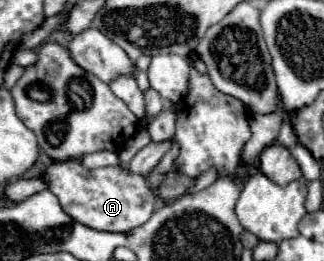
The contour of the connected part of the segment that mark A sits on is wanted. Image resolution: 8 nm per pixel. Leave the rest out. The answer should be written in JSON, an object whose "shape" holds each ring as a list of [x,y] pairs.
{"shape":[[[79,161],[53,163],[43,177],[65,209],[75,221],[97,229],[97,231],[121,231],[127,233],[143,225],[155,209],[155,197],[147,179],[141,175],[129,175],[125,167],[103,167],[103,169],[85,169]]]}

